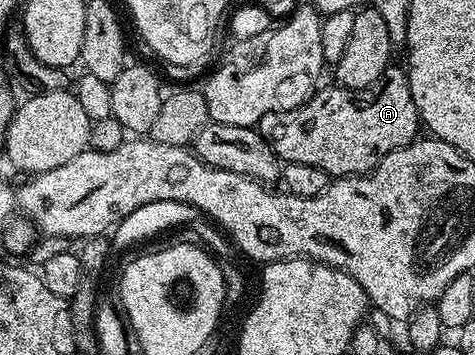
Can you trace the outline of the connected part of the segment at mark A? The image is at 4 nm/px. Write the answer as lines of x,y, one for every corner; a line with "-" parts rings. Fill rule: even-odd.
402,67
387,68
383,77
368,88
356,90
342,86
334,87
320,87
300,108
294,108
288,112
265,114
265,118
259,120
258,132
267,139
271,149
279,155
280,161
289,164
305,162
309,166
317,166
325,170
332,178
361,176
377,167
381,158
385,158
393,150
404,148
420,135
419,111
413,102
413,94
409,90
409,78

